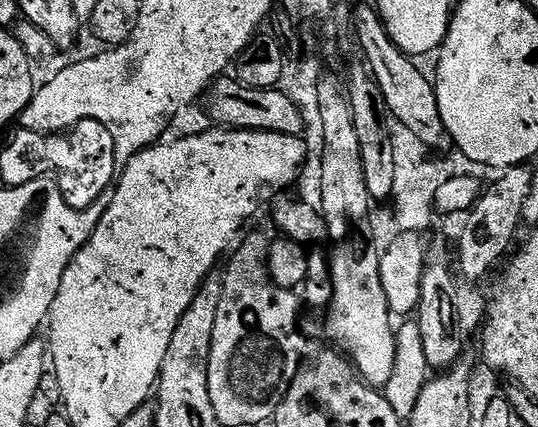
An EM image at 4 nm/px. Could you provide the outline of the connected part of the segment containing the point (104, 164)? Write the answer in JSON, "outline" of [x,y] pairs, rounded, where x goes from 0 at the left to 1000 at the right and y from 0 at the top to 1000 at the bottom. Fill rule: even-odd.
{"outline":[[[152,279],[139,286],[134,302],[136,307],[126,321],[108,316],[102,326],[100,321],[89,326],[82,340],[89,349],[87,356],[61,356],[58,370],[63,382],[74,382],[86,396],[93,396],[100,386],[112,396],[113,412],[106,412],[104,424],[112,436],[117,471],[134,492],[156,499],[188,457],[191,443],[199,445],[206,436],[216,410],[216,384],[208,372],[208,328],[201,321],[193,295],[186,293],[182,283]]]}

